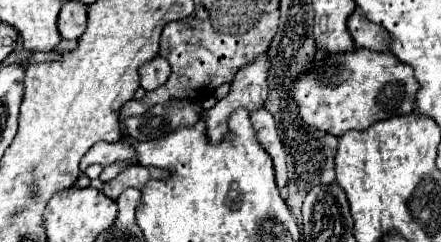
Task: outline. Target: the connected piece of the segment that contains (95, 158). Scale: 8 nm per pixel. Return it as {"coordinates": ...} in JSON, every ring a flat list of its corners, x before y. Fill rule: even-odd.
{"coordinates":[[100,141,82,158,79,168,84,172,92,164,104,167,113,163,137,163,137,153,133,145,127,141,117,141,117,143]]}

